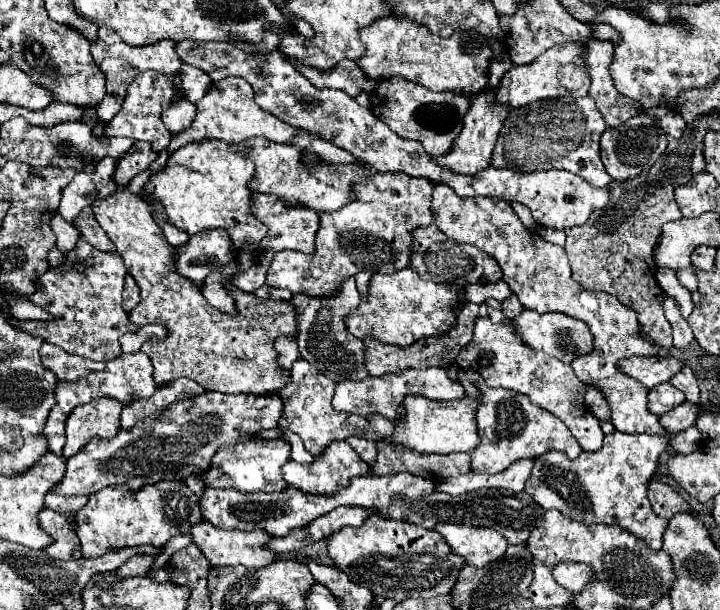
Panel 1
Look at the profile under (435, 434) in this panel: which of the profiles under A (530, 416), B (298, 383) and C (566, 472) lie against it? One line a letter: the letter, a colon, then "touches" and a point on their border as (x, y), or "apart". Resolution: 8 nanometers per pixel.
A: touches (476, 420)
B: touches (392, 430)
C: apart

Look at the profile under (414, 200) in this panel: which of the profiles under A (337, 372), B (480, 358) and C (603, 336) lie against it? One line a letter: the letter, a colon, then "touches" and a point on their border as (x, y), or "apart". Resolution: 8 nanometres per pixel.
A: touches (325, 296)
B: apart
C: touches (431, 203)

